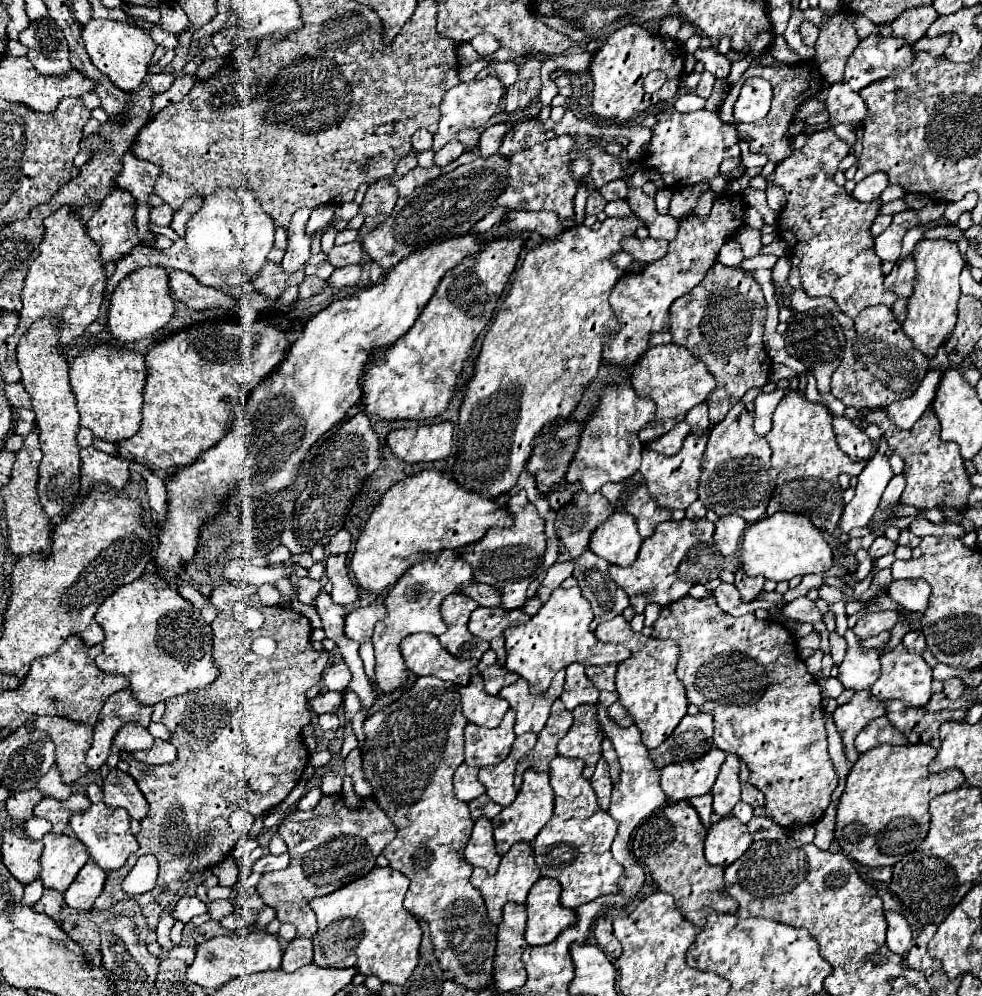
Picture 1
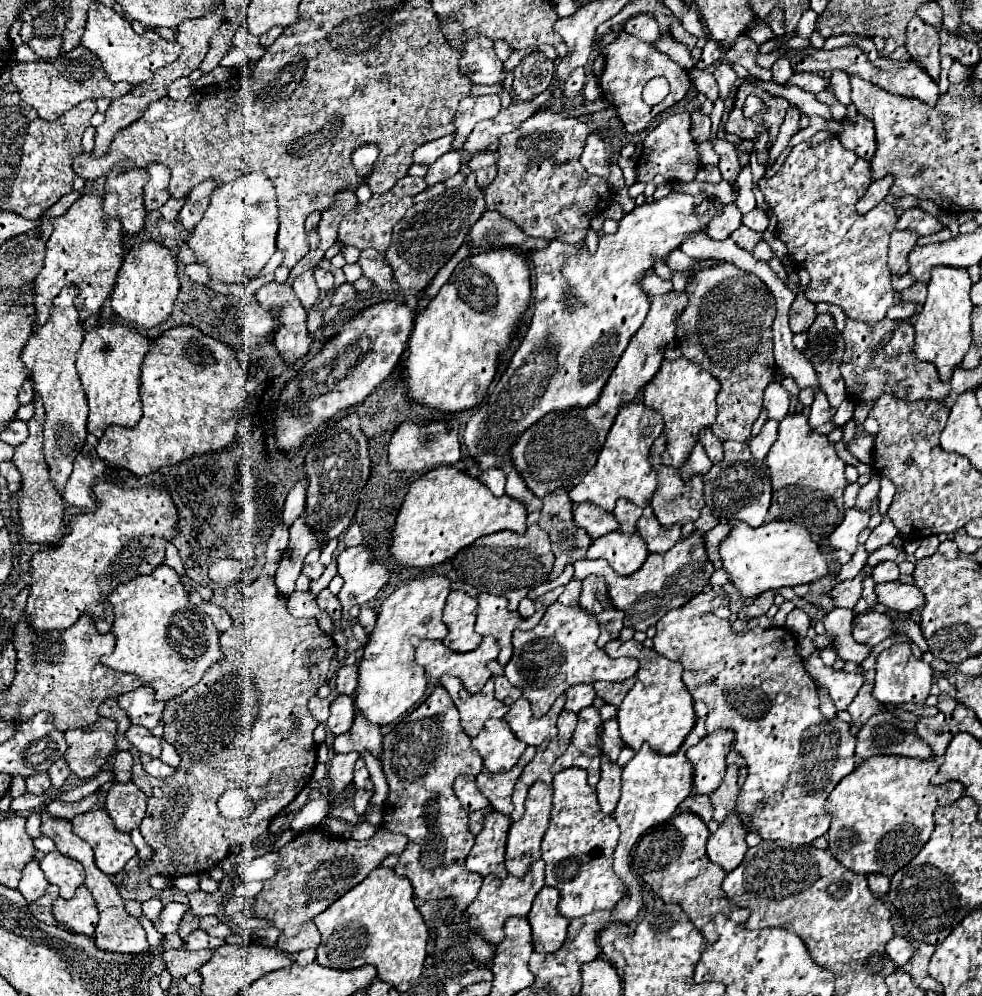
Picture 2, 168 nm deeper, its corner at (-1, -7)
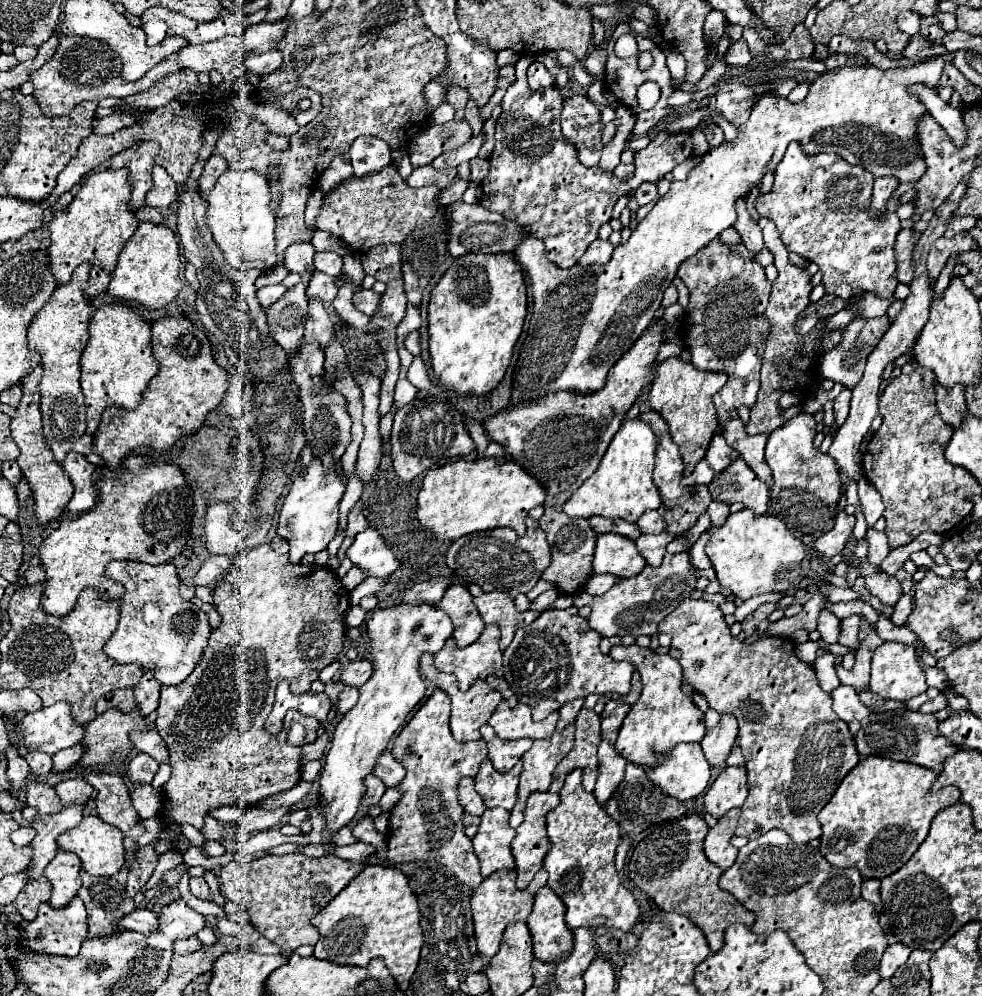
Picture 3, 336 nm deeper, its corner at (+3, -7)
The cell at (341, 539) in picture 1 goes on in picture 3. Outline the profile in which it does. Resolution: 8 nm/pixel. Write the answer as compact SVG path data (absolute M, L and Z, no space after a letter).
M358 502L358 504L350 510L350 514L348 514L348 532L346 532L346 536L356 536L356 534L362 532L366 526L368 526L368 520L364 518L364 514L362 514L362 504Z

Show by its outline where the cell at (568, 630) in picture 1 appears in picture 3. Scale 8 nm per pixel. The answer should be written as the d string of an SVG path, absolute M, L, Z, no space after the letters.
M578 608L546 610L530 626L516 632L512 644L504 650L504 680L522 704L532 708L532 718L544 720L564 704L586 698L588 694L628 694L632 680L632 664L616 662L602 654L598 644L600 636L594 632L586 618L576 614Z

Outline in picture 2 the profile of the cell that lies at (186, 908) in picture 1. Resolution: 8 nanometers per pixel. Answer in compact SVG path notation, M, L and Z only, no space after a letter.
M170 902L164 906L162 914L160 914L160 922L156 924L156 930L160 934L172 934L178 930L180 920L184 918L184 914L190 910L188 904L180 904L180 902Z

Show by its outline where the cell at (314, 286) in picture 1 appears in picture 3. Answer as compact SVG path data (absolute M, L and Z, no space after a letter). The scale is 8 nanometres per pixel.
M362 290L352 300L354 300L354 306L368 316L376 316L380 310L380 296L374 290Z

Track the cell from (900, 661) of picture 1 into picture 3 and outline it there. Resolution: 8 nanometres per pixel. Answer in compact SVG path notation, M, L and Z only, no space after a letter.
M884 642L882 646L878 646L872 656L872 678L870 678L868 688L870 688L870 692L880 694L882 698L900 700L900 702L906 702L912 696L926 692L928 690L926 676L924 676L920 662L916 660L914 646L906 646L900 642Z

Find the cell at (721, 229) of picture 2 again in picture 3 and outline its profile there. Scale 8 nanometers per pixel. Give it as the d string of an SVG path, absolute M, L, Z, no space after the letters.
M714 240L706 252L692 256L678 270L678 278L690 290L690 310L684 316L686 348L692 352L692 364L698 370L726 372L726 386L714 394L718 422L726 424L728 412L748 406L752 408L760 390L760 366L766 346L766 304L770 298L770 282L764 268L756 260L746 260L730 252L726 244Z

